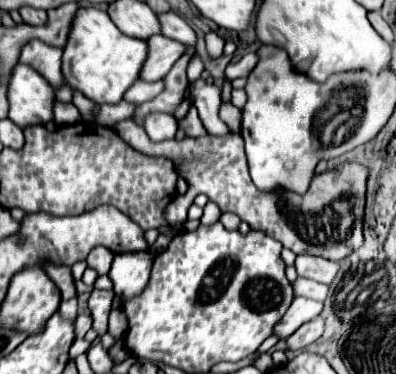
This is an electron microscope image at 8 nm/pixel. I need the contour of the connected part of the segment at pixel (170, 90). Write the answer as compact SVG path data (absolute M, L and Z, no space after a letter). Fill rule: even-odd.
M189 53L183 55L183 59L179 59L175 63L175 67L169 71L169 75L163 79L165 81L165 89L159 97L155 97L153 101L147 101L143 105L137 107L135 111L135 117L133 121L137 125L141 125L143 117L147 113L153 113L153 111L161 111L161 113L169 113L173 115L177 121L183 119L191 107L191 97L189 97L189 81L187 81L187 75L185 75L185 69L187 69L187 63L189 63Z

